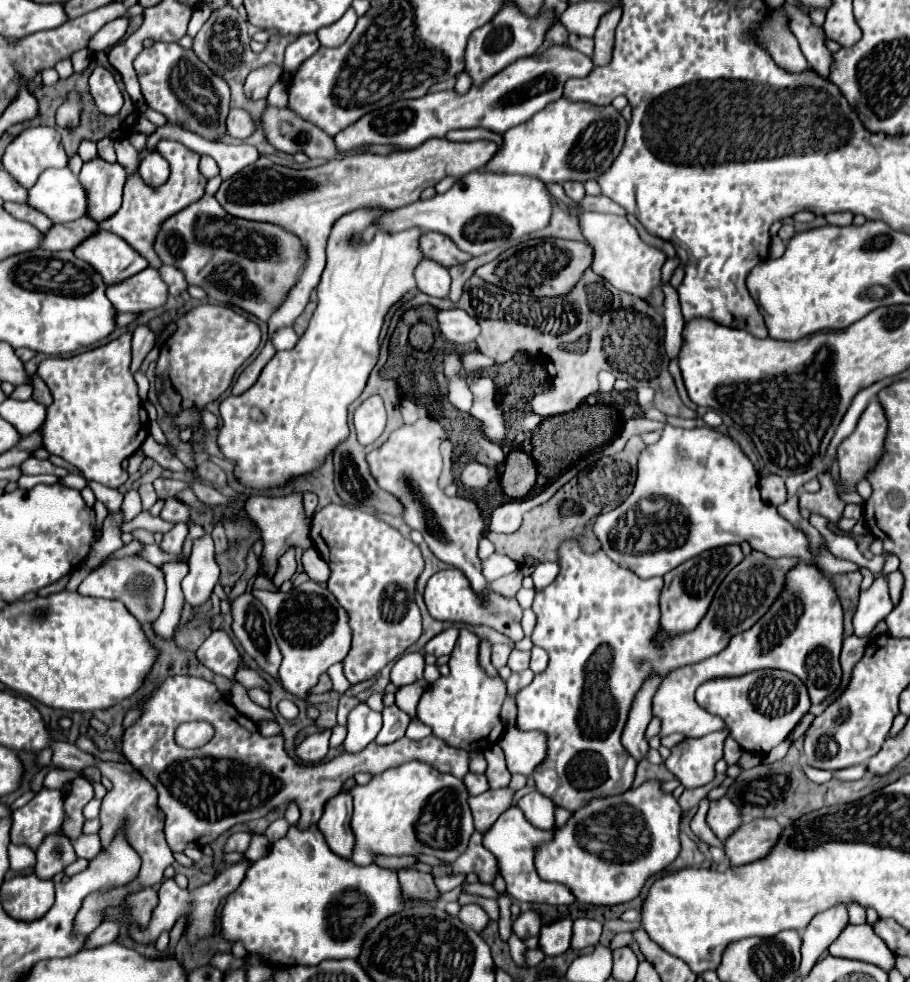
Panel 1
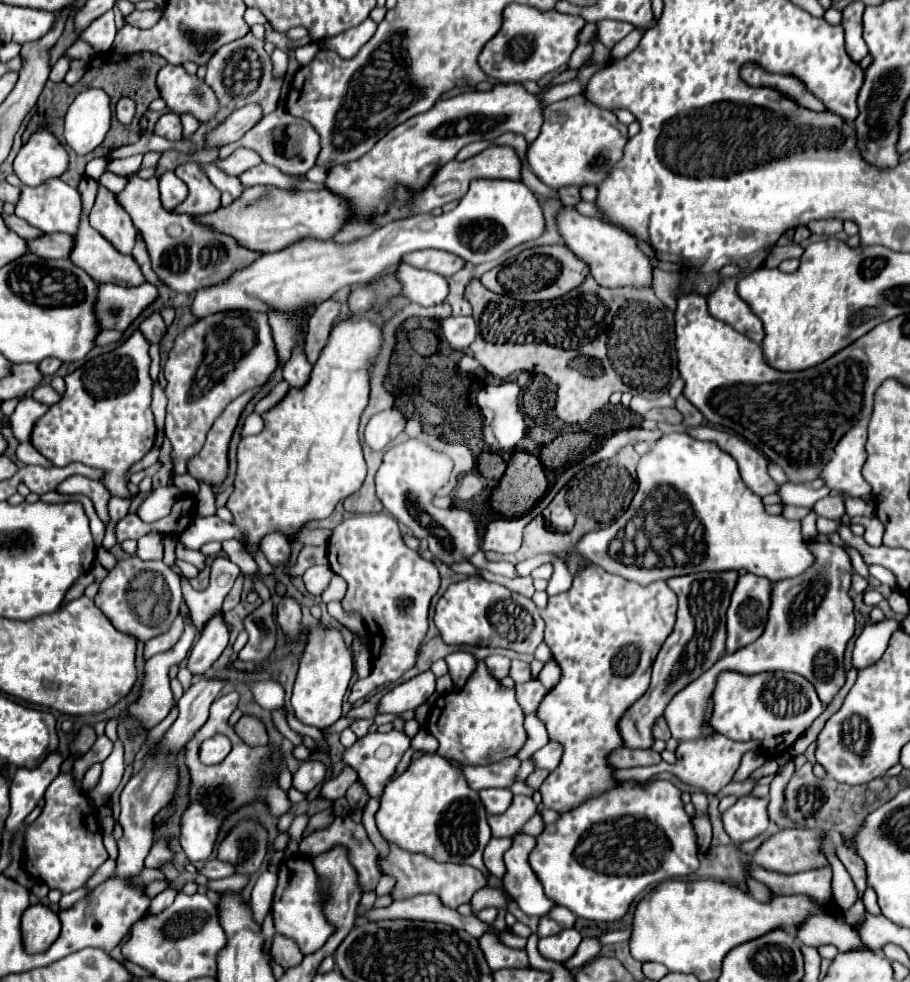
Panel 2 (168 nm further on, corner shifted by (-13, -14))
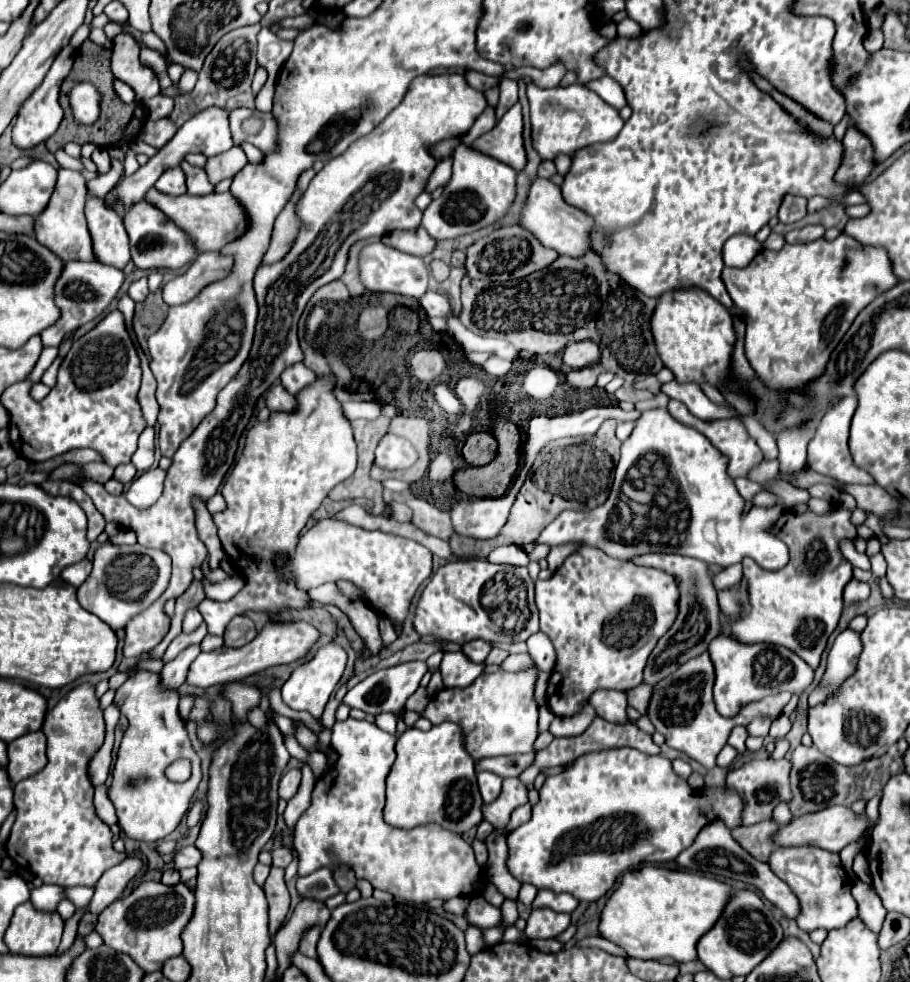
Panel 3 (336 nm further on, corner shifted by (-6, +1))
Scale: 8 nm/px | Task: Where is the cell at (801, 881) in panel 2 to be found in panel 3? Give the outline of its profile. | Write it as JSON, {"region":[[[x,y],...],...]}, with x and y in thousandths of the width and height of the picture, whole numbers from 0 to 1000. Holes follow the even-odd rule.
{"region":[[[870,862],[870,864],[853,864],[844,876],[851,890],[862,896],[879,919],[879,931],[875,941],[884,949],[892,949],[899,945],[916,947],[932,941],[938,933],[943,933],[938,914],[934,904],[938,896],[925,884],[923,872],[897,862]]]}

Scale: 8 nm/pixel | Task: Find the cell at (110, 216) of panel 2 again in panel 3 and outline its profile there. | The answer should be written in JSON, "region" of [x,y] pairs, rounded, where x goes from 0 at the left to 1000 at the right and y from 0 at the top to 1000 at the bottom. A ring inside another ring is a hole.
{"region":[[[97,202],[95,226],[101,240],[103,265],[136,275],[143,267],[143,248],[134,222],[125,214],[116,212],[114,204]]]}

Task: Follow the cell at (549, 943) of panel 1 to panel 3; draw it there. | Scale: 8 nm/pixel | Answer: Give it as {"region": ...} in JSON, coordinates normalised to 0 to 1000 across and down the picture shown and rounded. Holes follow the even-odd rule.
{"region":[[[587,925],[576,949],[580,955],[609,955],[624,943],[626,931],[615,931],[604,925]]]}

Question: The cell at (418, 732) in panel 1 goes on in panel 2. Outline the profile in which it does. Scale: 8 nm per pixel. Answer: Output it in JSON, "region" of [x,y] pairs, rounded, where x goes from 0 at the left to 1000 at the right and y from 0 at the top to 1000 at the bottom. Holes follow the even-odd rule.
{"region":[[[460,742],[460,746],[454,751],[452,761],[454,761],[456,765],[476,767],[476,765],[480,765],[480,753],[478,753],[469,742]]]}

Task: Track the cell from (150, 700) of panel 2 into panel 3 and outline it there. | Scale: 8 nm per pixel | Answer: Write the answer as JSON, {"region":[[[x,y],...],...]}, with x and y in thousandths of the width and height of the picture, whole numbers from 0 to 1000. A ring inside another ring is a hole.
{"region":[[[149,684],[127,703],[127,717],[143,739],[130,764],[119,813],[127,823],[130,841],[141,853],[152,857],[174,857],[189,849],[207,827],[222,792],[220,772],[209,758],[204,737],[196,725],[196,709],[196,705],[178,705],[178,697],[174,697],[174,686],[169,684]],[[196,772],[211,776],[211,790],[200,798],[191,798],[180,790],[182,780]]]}

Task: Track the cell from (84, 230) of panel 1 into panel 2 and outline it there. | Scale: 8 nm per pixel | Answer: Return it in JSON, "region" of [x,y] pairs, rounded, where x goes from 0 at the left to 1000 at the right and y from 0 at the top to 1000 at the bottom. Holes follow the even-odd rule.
{"region":[[[58,237],[58,239],[47,239],[45,243],[34,243],[30,247],[34,258],[47,264],[76,264],[82,243],[80,239],[74,237]]]}

